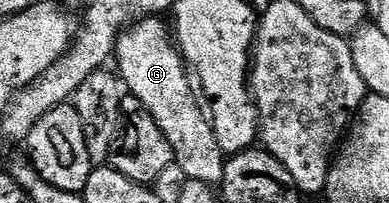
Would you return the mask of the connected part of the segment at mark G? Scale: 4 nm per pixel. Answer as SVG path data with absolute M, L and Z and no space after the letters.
M162 16L146 17L121 34L113 58L114 64L119 64L119 79L126 92L136 97L145 111L153 115L157 127L161 127L161 135L165 135L169 147L173 147L174 164L185 171L187 179L212 187L222 186L225 155L217 143L217 135L213 135L210 116L197 96L189 66L173 40L168 22L166 25L163 21L166 20Z

